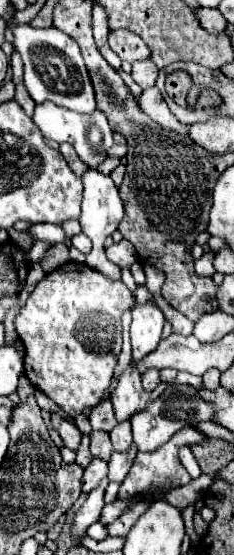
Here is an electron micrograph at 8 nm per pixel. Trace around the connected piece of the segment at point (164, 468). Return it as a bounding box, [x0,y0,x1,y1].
[117,426,203,502]

